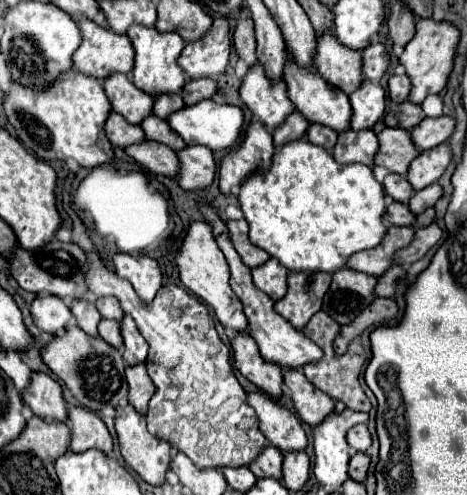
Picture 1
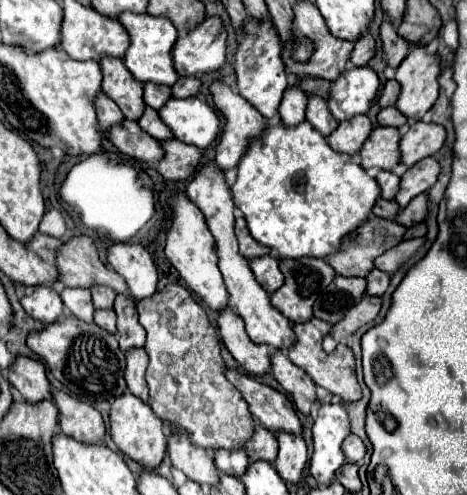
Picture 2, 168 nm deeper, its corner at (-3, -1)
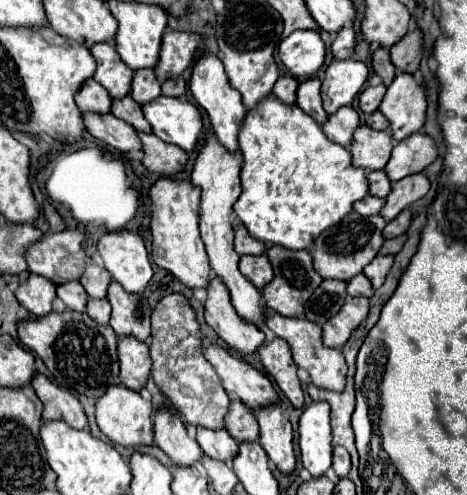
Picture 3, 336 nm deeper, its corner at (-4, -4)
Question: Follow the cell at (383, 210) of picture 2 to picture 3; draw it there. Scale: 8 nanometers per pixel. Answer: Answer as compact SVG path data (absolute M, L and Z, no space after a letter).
M367 195L365 199L357 201L355 203L355 211L365 215L365 217L371 217L371 215L379 215L381 209L385 205L385 199L379 199L379 197L373 197L373 195Z

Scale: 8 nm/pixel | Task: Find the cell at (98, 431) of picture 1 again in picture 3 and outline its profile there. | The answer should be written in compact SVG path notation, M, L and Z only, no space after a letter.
M35 375L33 389L43 401L43 421L65 421L73 429L89 429L87 415L67 389L51 383L45 375Z

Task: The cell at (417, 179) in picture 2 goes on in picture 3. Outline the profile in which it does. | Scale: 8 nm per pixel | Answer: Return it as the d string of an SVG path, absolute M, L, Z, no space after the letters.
M415 173L415 175L403 177L401 181L395 181L391 193L387 195L387 203L381 209L381 217L389 221L395 219L405 207L425 197L427 191L429 191L429 179L425 173Z

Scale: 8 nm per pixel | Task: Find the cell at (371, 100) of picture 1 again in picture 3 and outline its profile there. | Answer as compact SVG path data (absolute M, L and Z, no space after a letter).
M353 59L333 61L327 67L327 73L321 85L325 111L333 115L337 109L351 105L353 99L365 89L367 77L369 77L369 69L361 61L353 61Z

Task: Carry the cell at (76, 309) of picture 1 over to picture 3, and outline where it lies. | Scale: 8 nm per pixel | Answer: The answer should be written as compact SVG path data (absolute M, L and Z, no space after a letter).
M79 281L57 285L57 297L67 305L67 309L85 313L87 309L87 291L81 287Z

